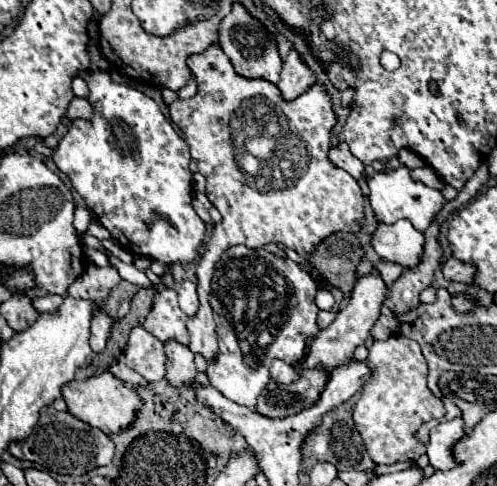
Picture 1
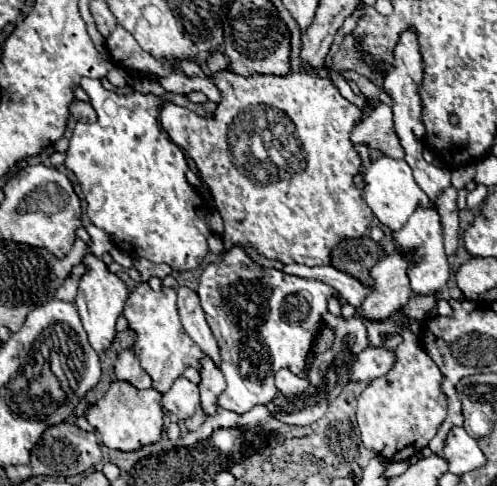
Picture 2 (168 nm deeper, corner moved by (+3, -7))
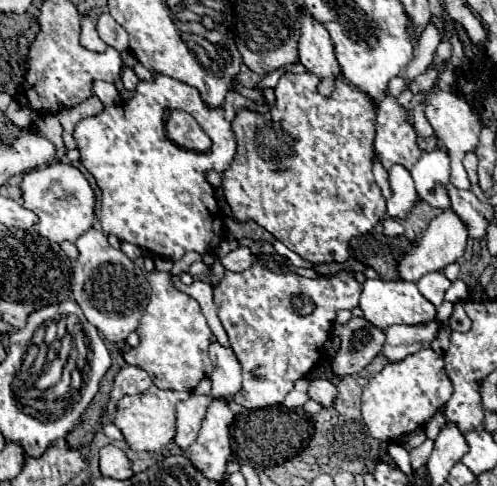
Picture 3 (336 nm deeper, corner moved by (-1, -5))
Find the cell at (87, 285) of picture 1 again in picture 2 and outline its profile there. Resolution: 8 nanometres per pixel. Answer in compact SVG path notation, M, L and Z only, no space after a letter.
M135 258L135 268L141 272L141 278L147 282L151 276L159 276L159 278L165 278L167 274L171 274L173 270L167 266L167 264L153 264L151 260L147 258Z

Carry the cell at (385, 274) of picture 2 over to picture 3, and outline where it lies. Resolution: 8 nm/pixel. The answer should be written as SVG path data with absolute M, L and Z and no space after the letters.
M453 212L439 214L437 218L433 218L429 222L427 230L423 230L421 236L413 242L413 248L399 258L399 262L395 266L399 278L405 280L405 282L417 282L423 274L429 274L429 272L435 272L435 270L443 270L447 264L457 262L463 256L467 240L469 240L469 236L467 236L463 224L459 222L459 218Z

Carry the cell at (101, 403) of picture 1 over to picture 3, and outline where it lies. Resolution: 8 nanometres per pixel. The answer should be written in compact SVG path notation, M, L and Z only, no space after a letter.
M157 386L147 388L137 396L123 396L113 410L113 424L123 432L125 442L135 452L155 452L163 450L175 436L175 404L185 400L187 392L161 390Z

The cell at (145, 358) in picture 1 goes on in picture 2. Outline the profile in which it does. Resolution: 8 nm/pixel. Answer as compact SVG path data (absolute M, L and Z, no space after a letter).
M123 350L115 362L117 380L125 380L135 388L151 388L149 374L139 366L133 350Z

